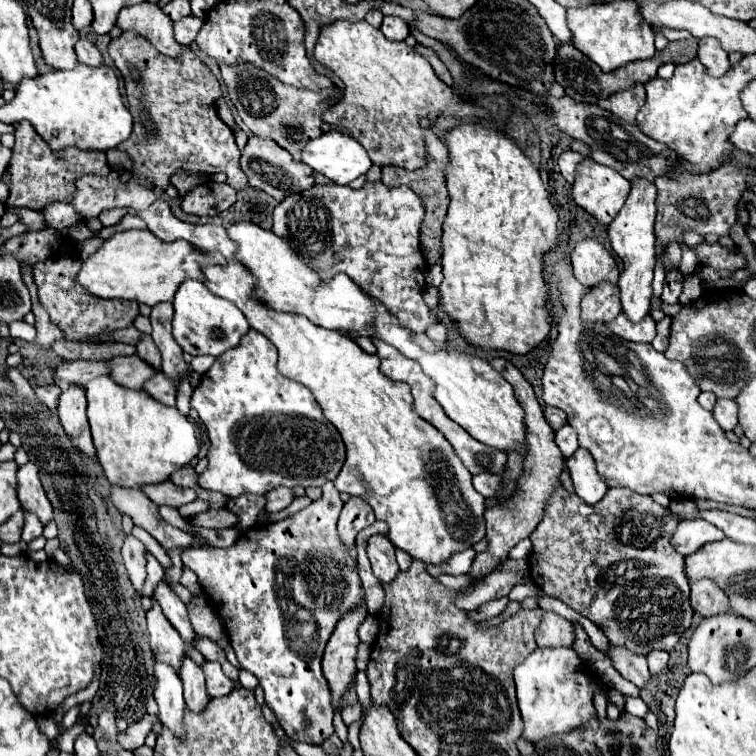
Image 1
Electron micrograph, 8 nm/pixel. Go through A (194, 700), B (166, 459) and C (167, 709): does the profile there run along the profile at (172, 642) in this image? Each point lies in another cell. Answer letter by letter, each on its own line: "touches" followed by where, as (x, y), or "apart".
A: touches (181, 662)
B: apart
C: touches (167, 663)

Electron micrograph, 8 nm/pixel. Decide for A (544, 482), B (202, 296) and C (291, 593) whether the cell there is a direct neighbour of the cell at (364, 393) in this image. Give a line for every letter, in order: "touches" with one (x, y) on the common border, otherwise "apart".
A: touches (484, 523)
B: touches (229, 301)
C: touches (336, 487)

